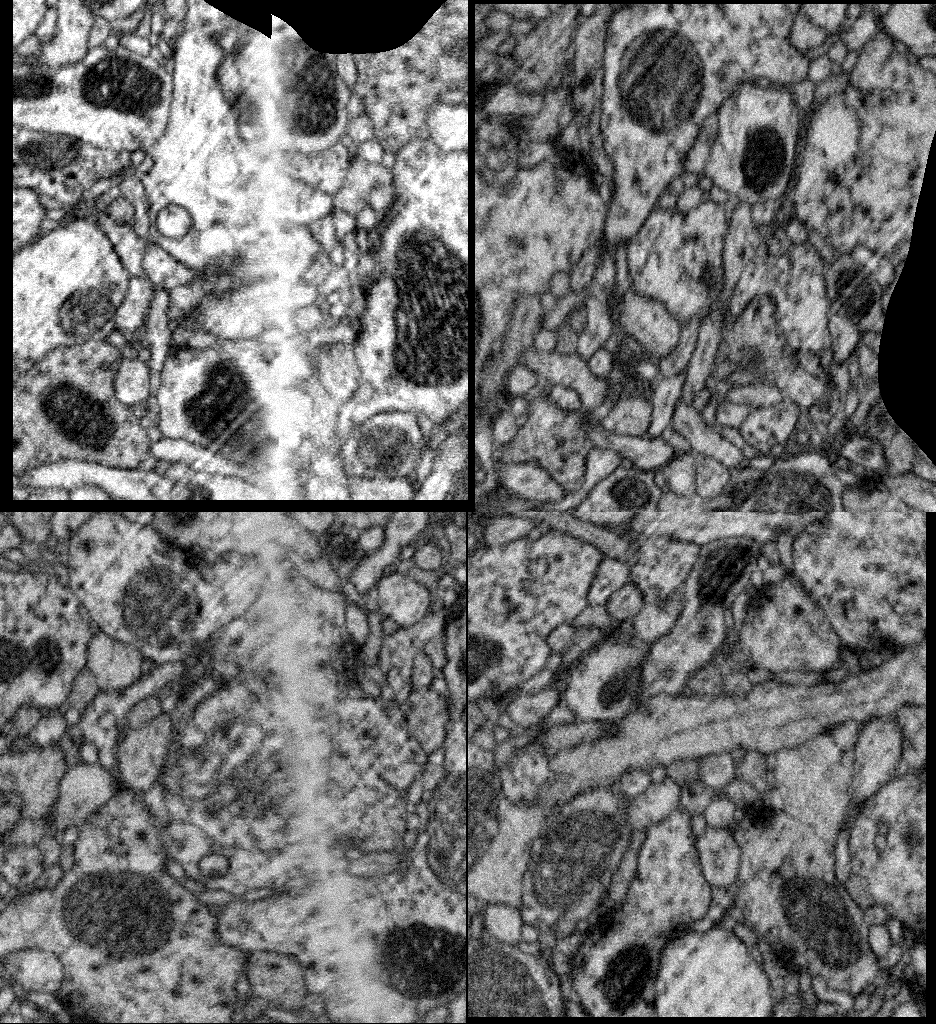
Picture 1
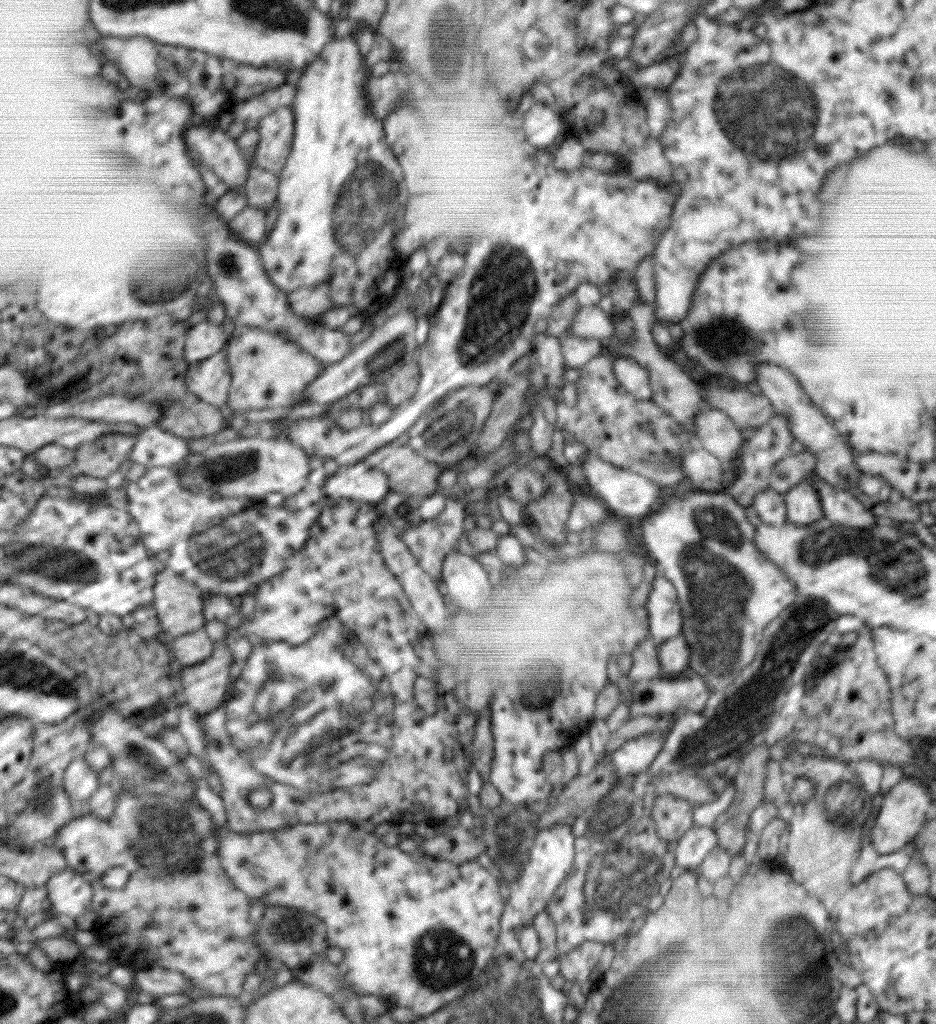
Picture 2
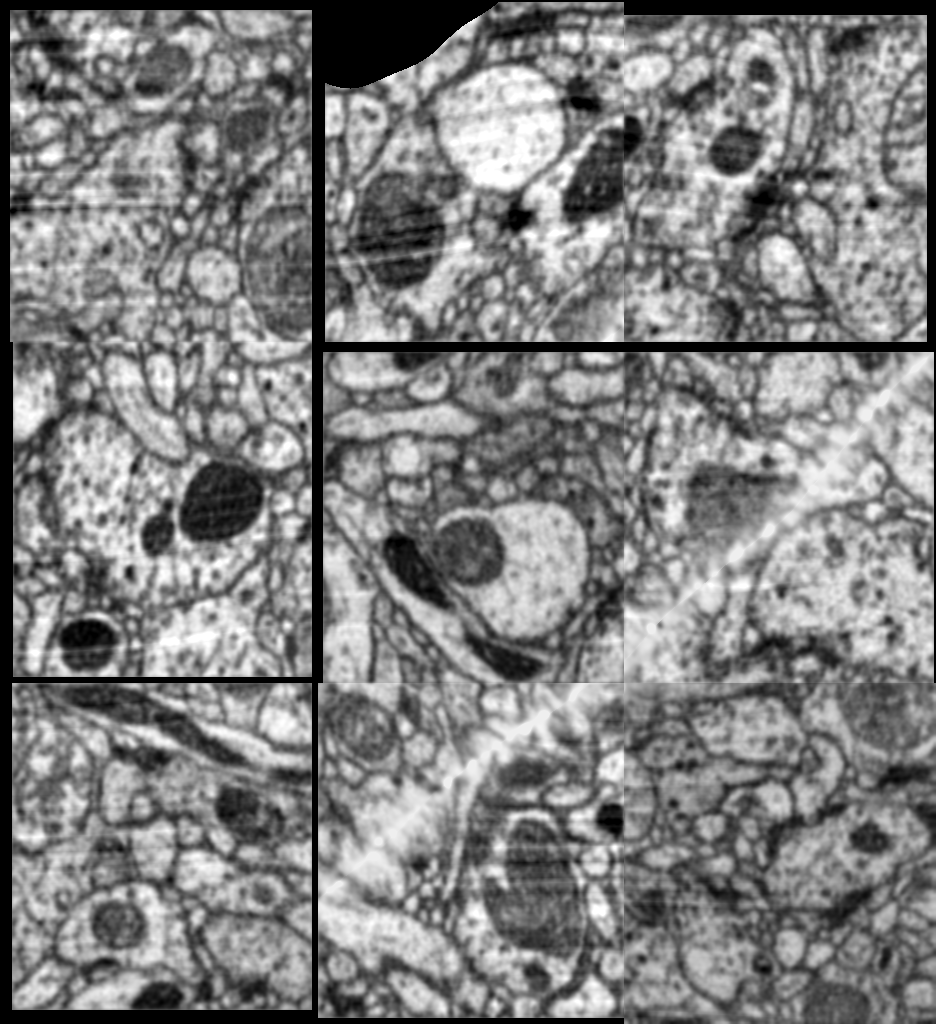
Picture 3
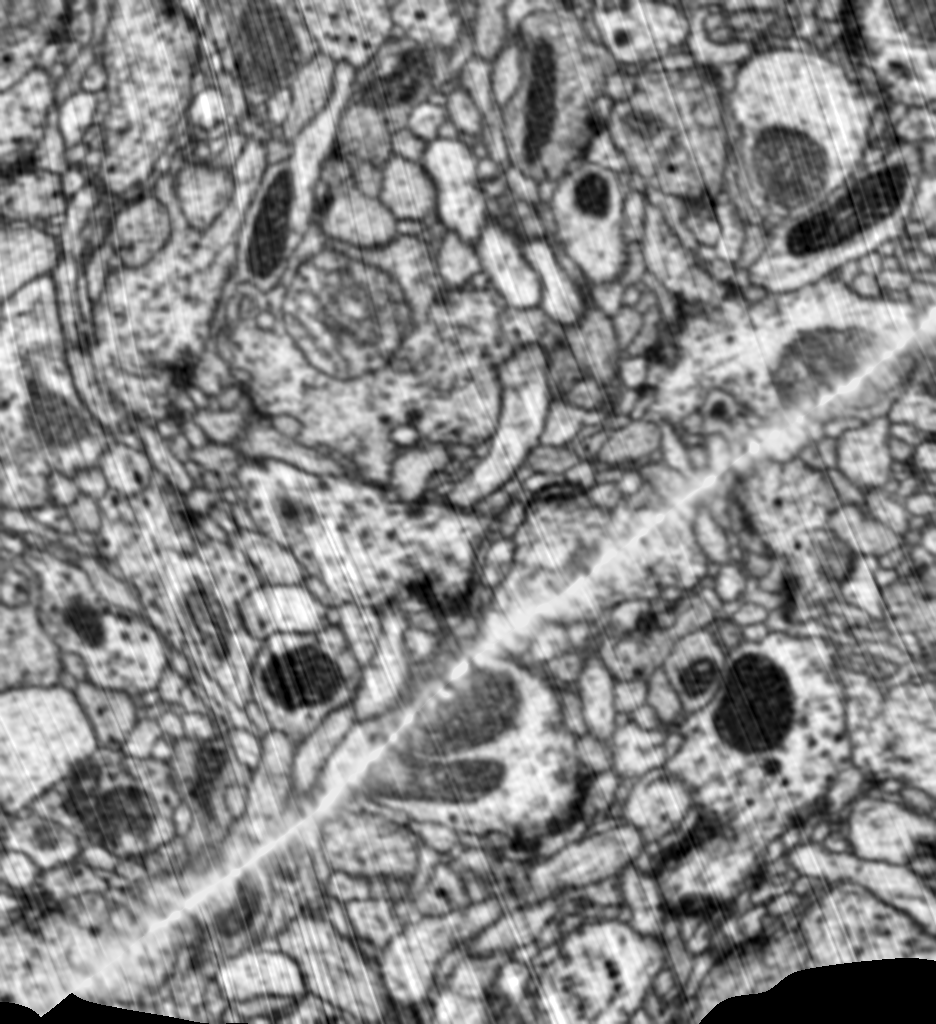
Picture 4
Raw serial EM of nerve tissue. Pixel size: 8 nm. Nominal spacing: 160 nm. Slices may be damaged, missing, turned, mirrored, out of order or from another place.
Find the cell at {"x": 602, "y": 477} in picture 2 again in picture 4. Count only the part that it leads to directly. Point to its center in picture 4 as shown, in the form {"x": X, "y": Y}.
{"x": 596, "y": 695}

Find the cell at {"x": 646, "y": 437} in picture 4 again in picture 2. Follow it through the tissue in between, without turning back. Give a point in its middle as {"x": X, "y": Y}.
{"x": 406, "y": 382}

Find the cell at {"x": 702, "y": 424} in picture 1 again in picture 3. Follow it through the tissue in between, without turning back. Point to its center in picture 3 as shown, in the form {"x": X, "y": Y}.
{"x": 421, "y": 1001}

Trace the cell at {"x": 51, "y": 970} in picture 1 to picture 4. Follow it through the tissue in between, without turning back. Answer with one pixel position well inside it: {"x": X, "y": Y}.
{"x": 208, "y": 109}

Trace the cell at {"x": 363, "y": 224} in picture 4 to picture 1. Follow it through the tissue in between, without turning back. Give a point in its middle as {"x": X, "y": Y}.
{"x": 141, "y": 754}

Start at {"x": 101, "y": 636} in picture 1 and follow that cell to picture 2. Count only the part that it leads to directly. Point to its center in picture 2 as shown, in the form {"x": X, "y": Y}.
{"x": 178, "y": 601}

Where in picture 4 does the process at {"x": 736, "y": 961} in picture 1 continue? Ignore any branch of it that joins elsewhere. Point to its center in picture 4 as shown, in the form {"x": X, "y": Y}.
{"x": 24, "y": 742}

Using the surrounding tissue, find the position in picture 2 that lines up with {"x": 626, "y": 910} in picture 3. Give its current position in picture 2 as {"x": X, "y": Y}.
{"x": 311, "y": 923}

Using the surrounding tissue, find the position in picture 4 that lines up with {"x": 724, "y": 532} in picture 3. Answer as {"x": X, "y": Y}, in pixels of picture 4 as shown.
{"x": 49, "y": 435}

